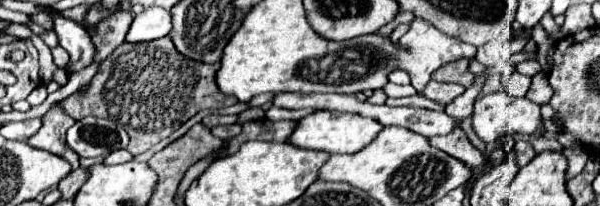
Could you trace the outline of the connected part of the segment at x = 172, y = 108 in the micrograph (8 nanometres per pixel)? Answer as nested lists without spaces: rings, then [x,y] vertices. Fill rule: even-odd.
[[[169,36],[151,42],[123,42],[111,56],[107,56],[93,76],[87,94],[73,94],[59,106],[71,118],[85,116],[111,118],[123,126],[131,138],[127,150],[141,154],[171,136],[199,110],[217,110],[237,102],[235,96],[223,94],[215,84],[219,64],[203,64],[179,54]]]

